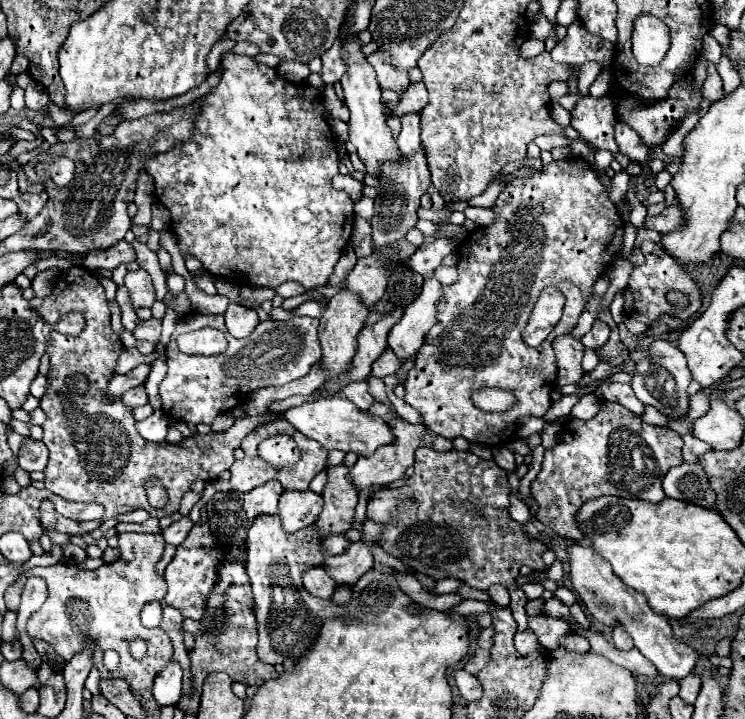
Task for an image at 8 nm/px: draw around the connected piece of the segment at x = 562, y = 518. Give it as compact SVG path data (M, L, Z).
M602 401L594 419L570 419L565 424L560 442L551 452L545 450L542 469L530 485L530 493L540 503L536 517L546 529L560 537L578 541L584 535L578 529L574 515L586 501L614 495L660 503L666 497L662 491L662 479L668 469L682 463L684 441L676 431L646 425L634 413L624 411L626 408L618 403Z

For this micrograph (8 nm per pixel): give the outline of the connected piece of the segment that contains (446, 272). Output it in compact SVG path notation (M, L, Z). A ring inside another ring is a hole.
M440 265L434 270L434 276L442 285L451 285L458 280L457 267L447 267L444 265Z

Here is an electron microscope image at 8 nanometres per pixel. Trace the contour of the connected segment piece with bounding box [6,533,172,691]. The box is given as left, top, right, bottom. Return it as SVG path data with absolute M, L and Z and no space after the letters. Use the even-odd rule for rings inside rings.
M120 533L120 553L122 557L114 563L106 563L96 571L80 569L78 565L52 565L52 567L32 567L26 573L20 575L16 583L12 583L6 589L6 607L16 611L20 605L20 593L24 587L24 581L32 575L42 577L48 583L48 599L46 603L32 613L28 619L28 635L32 639L44 639L48 641L54 651L64 657L66 661L76 655L76 651L82 651L86 643L92 643L92 639L98 639L96 655L94 655L94 667L98 667L100 675L104 679L126 679L126 683L134 691L144 691L152 685L156 673L162 671L164 663L172 659L172 649L166 649L164 645L166 635L160 635L158 629L146 629L140 623L140 611L148 601L160 601L166 597L166 581L158 577L156 563L160 561L164 553L164 537L160 533L146 535L146 533ZM142 639L148 645L146 657L136 661L130 655L130 641ZM114 649L120 655L120 665L116 671L108 671L102 663L104 651Z

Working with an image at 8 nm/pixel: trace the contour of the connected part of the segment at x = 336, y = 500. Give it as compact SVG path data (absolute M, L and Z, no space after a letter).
M346 465L328 467L328 483L322 491L322 497L324 509L314 525L320 527L322 535L348 531L354 523L354 507L358 503L358 493L352 491L352 483L348 483Z

